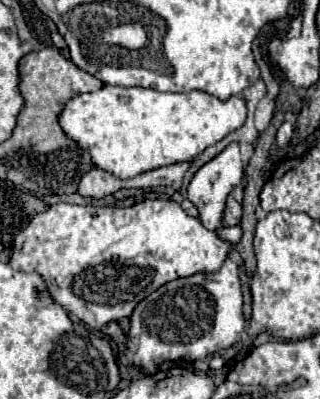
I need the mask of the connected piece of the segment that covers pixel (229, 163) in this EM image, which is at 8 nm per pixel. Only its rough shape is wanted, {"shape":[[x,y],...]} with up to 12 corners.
{"shape":[[233,143],[191,179],[187,197],[209,231],[243,171]]}

